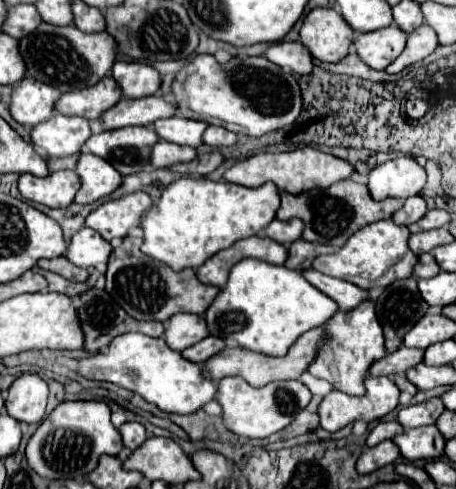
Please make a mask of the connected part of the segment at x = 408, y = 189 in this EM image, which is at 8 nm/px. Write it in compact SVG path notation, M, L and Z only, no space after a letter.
M410 155L394 157L376 165L368 175L368 189L376 201L386 197L410 197L420 193L426 183L426 171Z

